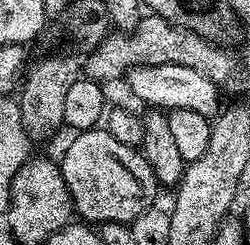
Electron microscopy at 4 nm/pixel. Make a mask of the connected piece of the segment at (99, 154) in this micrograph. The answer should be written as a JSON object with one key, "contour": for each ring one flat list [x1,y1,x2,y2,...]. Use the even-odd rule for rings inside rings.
{"contour":[[107,128,82,130,74,133,72,137,69,147,65,150,65,155,59,158,59,165,78,219,89,224,103,222,132,224,144,210,150,209,156,203,153,201,157,198,159,183,155,172,151,172,151,164,147,164,147,160,141,155,138,147,128,146,115,140,115,136,111,136,111,132]]}

